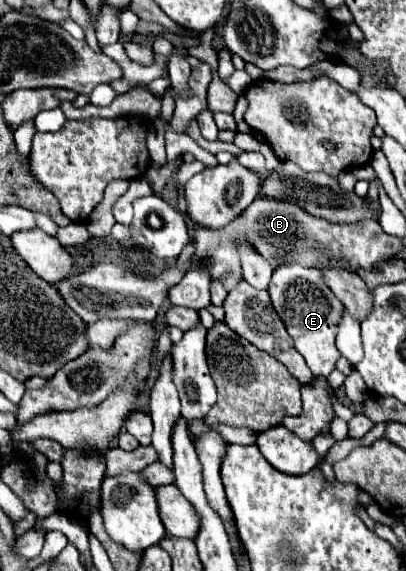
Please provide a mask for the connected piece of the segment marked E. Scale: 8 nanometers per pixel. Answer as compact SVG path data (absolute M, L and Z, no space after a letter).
M296 263L280 265L272 275L268 293L272 297L274 309L284 321L288 335L294 339L294 345L298 353L306 359L310 371L316 377L328 377L334 371L334 365L340 357L334 339L342 317L342 303L322 281L322 273L318 269L306 269Z

